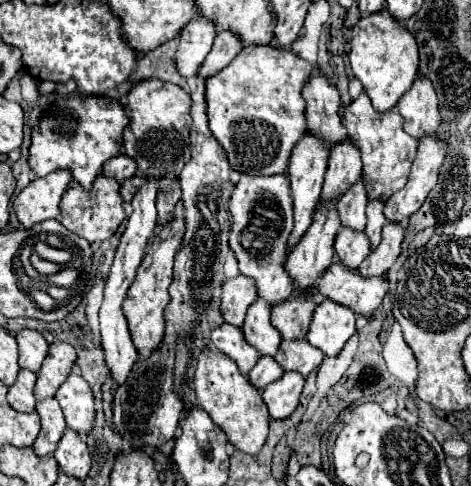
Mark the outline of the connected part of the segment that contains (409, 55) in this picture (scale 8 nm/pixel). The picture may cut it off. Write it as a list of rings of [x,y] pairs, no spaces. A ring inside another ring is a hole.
[[[388,9],[382,13],[370,13],[362,17],[352,29],[352,51],[350,65],[354,77],[358,77],[368,93],[376,111],[392,109],[398,99],[410,89],[412,81],[418,73],[418,45],[412,33],[402,25],[402,21],[394,19]]]

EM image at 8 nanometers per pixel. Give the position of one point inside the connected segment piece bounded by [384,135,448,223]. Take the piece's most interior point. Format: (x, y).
(432, 151)

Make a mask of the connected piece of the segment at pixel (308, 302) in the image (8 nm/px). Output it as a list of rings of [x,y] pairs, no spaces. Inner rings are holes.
[[[314,291],[304,293],[304,297],[296,297],[294,293],[288,301],[272,307],[272,325],[282,333],[282,339],[302,339],[308,333],[312,313],[318,305]]]

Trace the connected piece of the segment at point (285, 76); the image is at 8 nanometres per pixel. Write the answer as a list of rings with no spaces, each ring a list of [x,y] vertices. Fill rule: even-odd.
[[[248,45],[236,59],[206,83],[206,105],[212,135],[228,153],[230,165],[246,175],[274,175],[288,167],[290,151],[306,133],[302,87],[312,65],[290,49]]]

